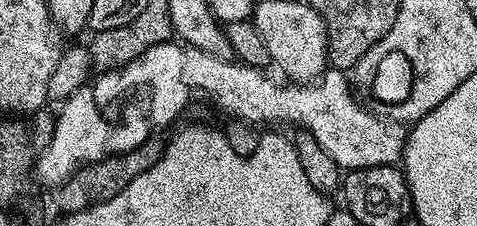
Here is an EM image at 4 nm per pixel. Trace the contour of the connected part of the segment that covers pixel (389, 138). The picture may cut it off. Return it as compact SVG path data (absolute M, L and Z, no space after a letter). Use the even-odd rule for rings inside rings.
M190 47L190 60L186 60L186 76L194 80L194 84L202 84L199 93L203 97L210 96L210 100L222 112L235 116L238 120L247 120L250 124L262 124L265 120L279 120L282 124L298 124L299 129L308 131L324 150L336 162L339 169L353 170L355 168L371 168L372 166L397 165L402 158L402 152L406 148L407 129L397 120L383 118L381 115L373 116L365 112L360 105L354 101L350 88L341 71L327 70L317 80L309 82L282 82L277 84L274 80L266 77L267 73L260 68L253 68L241 62L222 60L210 53Z

